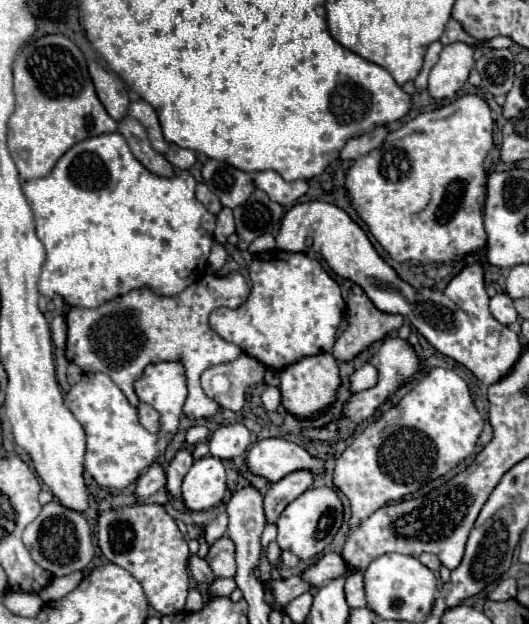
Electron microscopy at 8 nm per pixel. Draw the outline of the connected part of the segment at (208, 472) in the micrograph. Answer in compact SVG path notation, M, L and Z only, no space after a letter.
M215 456L195 460L183 478L181 498L187 510L201 512L219 506L227 492L227 478L223 462Z

